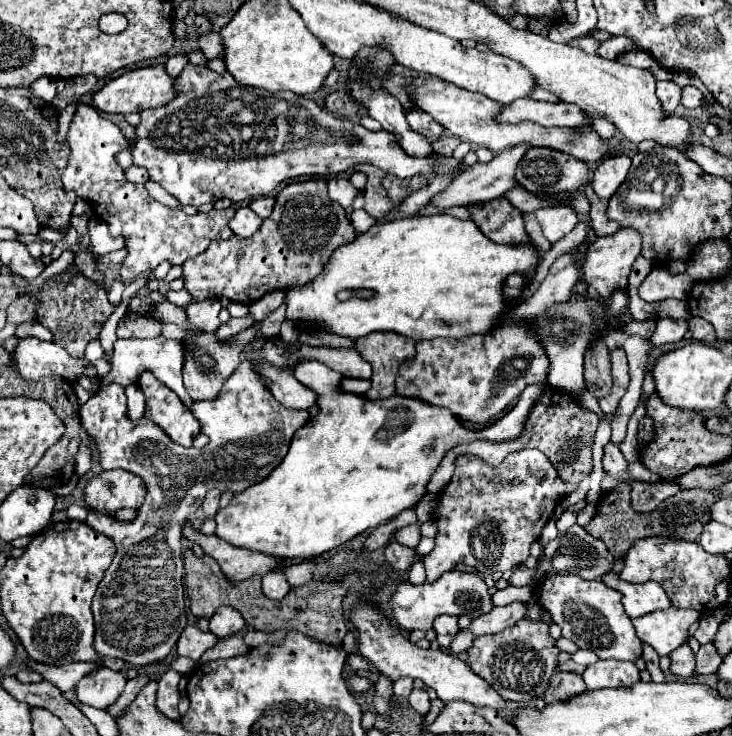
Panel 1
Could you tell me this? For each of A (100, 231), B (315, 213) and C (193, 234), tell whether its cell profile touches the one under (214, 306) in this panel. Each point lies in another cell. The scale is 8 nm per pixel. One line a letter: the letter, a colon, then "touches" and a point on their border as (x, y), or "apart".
A: apart
B: touches (206, 299)
C: apart

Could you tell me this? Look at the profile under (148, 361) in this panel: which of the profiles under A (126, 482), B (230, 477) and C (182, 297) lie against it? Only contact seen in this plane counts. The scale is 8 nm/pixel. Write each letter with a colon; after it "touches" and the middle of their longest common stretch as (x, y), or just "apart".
A: apart
B: touches (100, 388)
C: apart

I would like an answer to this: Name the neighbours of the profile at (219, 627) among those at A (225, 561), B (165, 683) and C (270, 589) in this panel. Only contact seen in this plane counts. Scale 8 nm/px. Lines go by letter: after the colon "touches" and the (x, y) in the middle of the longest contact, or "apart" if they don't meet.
A: apart
B: apart
C: apart

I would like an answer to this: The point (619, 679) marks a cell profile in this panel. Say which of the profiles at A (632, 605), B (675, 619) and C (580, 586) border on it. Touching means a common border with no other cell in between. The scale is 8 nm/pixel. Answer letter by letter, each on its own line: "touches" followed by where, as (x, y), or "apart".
A: apart
B: apart
C: touches (616, 659)

